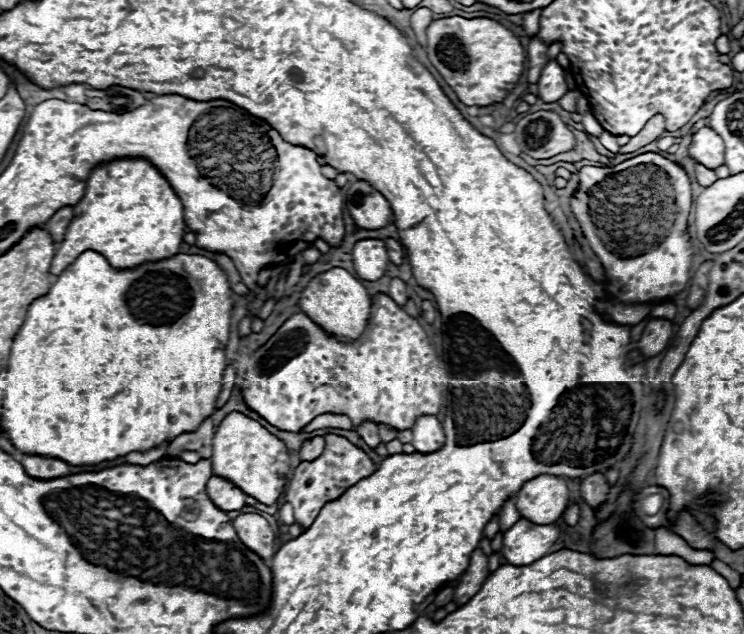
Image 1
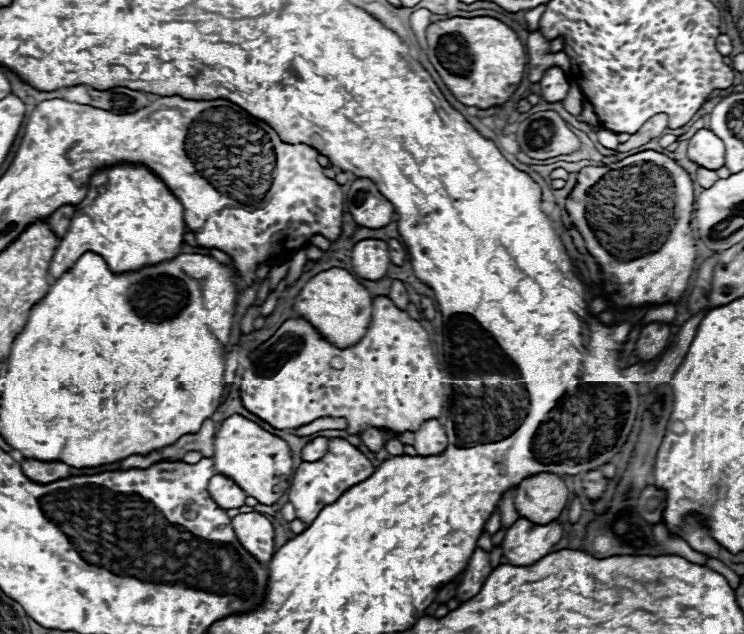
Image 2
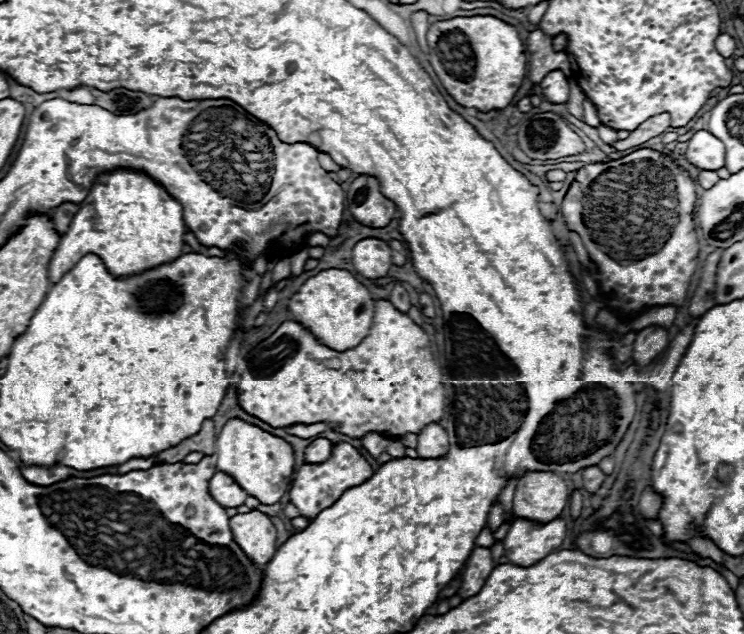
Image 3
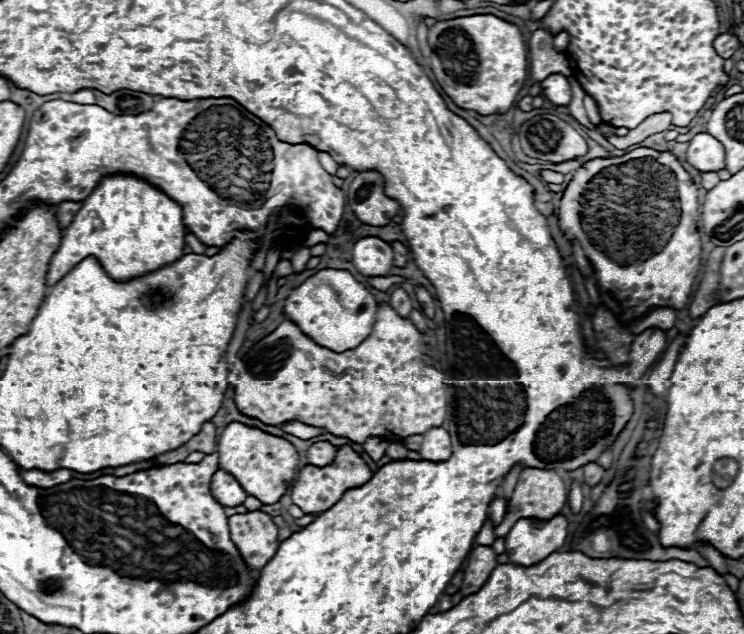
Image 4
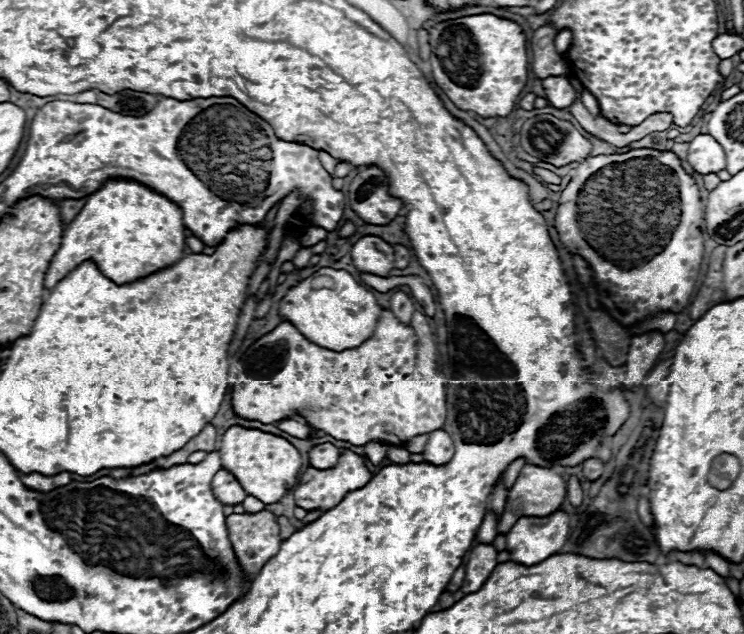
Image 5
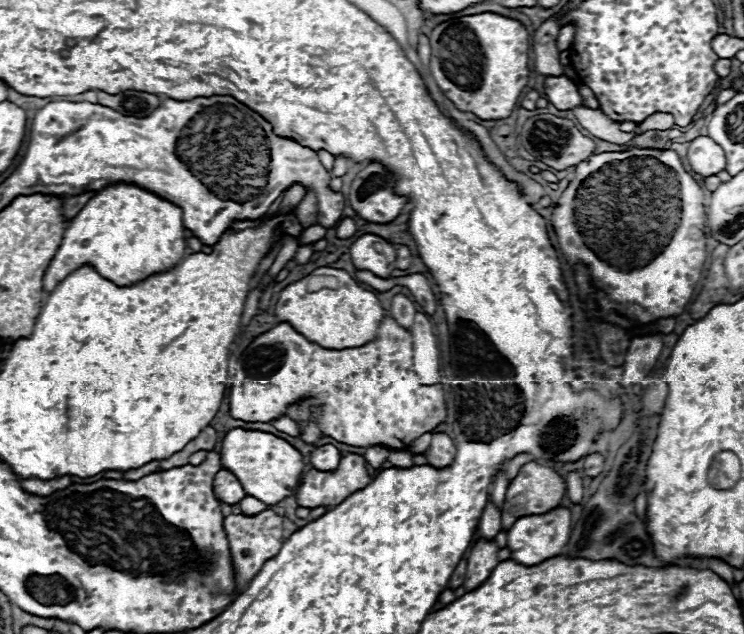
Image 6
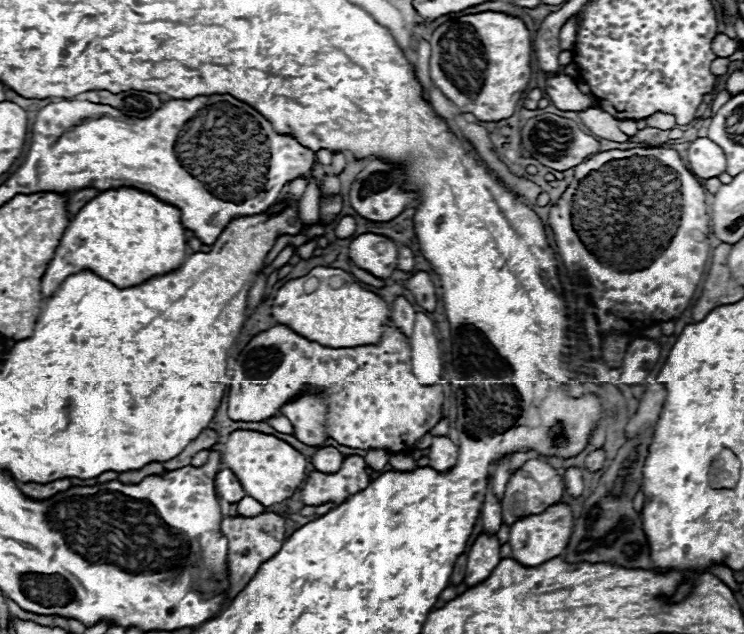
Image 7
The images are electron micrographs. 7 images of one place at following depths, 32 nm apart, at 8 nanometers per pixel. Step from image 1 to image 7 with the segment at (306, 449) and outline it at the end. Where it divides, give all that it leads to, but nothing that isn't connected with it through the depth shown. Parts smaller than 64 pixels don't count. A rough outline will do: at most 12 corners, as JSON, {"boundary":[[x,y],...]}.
{"boundary":[[322,446],[312,456],[314,468],[338,472],[344,456],[334,446]]}

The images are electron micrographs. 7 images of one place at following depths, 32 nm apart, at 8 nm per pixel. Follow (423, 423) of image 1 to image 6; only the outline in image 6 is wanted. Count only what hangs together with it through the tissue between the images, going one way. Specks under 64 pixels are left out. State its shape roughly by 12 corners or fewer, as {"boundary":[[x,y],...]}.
{"boundary":[[434,432],[426,450],[428,464],[452,464],[456,446],[446,432]]}

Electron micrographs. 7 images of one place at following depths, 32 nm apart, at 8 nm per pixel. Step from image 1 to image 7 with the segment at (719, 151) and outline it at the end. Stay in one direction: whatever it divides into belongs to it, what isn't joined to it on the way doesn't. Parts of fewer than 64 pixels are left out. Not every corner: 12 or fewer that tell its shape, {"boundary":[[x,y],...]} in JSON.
{"boundary":[[710,138],[690,142],[692,174],[704,180],[726,170],[724,152]]}

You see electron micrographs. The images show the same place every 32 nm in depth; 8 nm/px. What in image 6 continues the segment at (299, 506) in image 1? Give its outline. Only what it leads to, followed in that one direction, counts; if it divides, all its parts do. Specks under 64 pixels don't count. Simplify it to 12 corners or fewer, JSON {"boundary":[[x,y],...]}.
{"boundary":[[342,454],[334,472],[308,470],[304,508],[338,506],[370,482],[366,460]]}

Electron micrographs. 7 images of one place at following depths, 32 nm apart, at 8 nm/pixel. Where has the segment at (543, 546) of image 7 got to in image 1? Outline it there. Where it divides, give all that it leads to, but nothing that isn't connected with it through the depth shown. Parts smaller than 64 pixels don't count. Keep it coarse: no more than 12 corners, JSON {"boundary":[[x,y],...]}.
{"boundary":[[520,518],[504,532],[502,556],[532,564],[550,550],[558,528]]}

